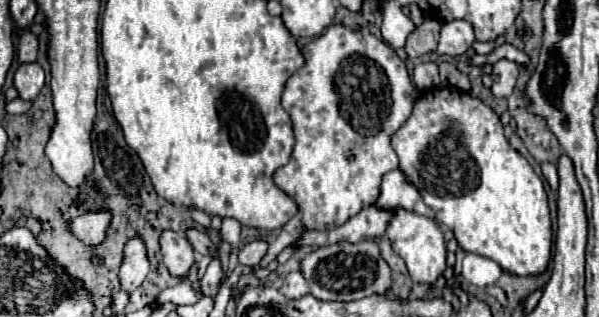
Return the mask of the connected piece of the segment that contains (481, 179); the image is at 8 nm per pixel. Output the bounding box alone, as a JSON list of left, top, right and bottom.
[393,86,551,276]

